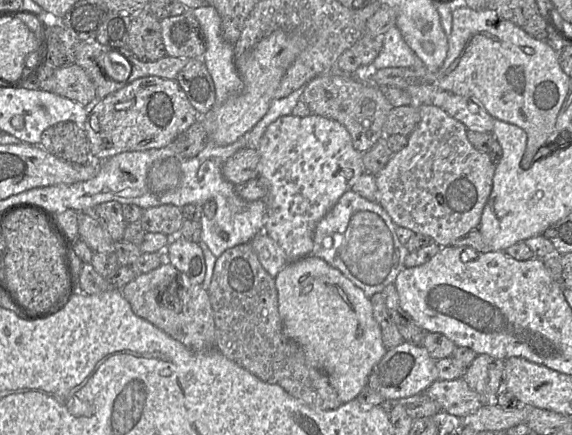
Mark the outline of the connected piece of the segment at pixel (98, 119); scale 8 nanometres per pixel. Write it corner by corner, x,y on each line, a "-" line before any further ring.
138,78
88,107
84,129
90,141
91,161
105,161
123,152
168,147
200,118
176,80

